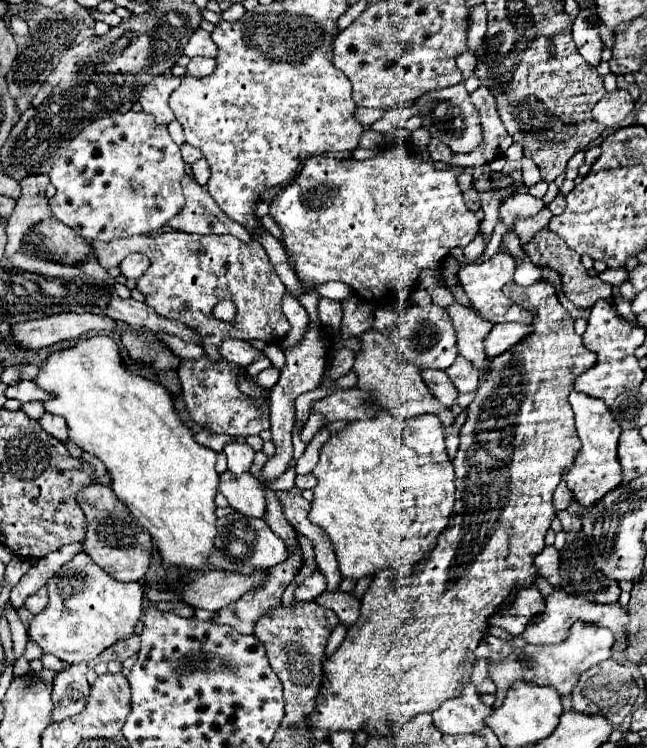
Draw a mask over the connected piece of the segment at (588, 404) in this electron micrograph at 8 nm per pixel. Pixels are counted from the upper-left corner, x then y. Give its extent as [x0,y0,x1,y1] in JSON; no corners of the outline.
[563,390,621,506]

